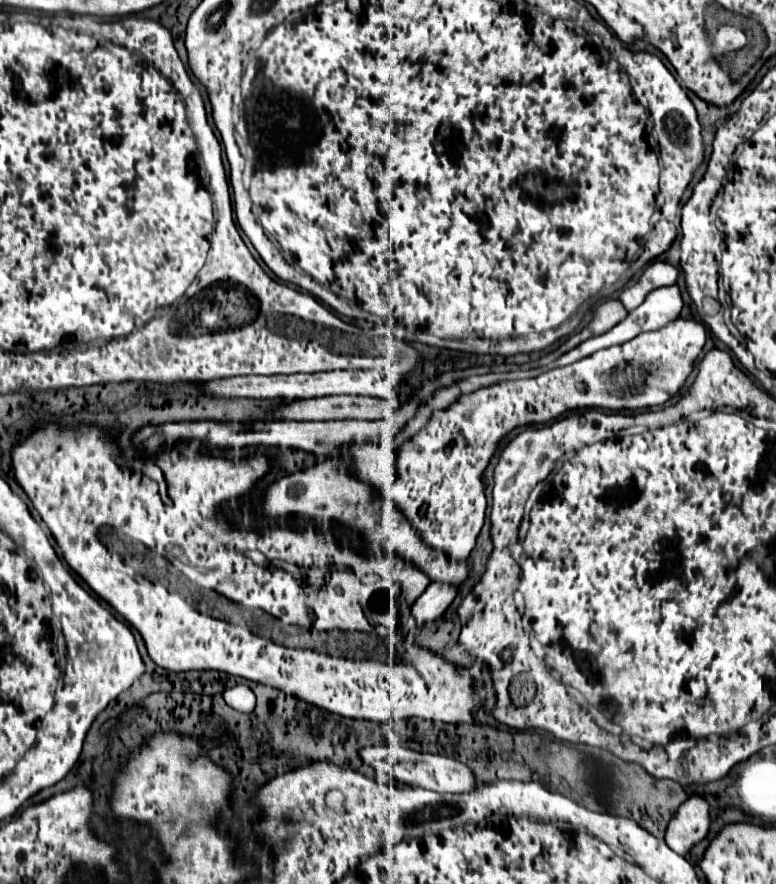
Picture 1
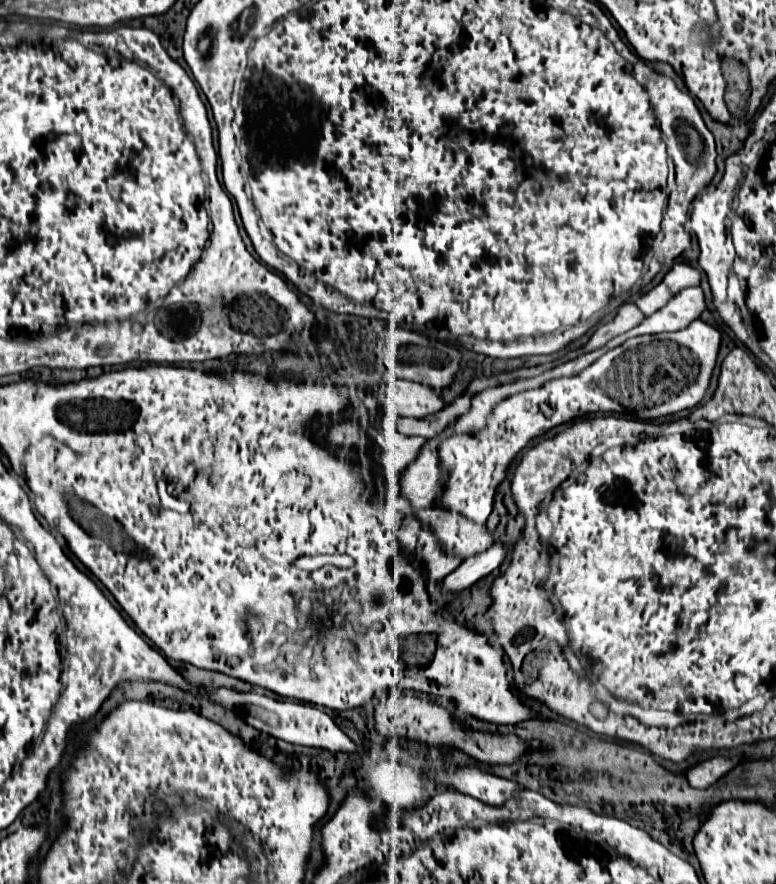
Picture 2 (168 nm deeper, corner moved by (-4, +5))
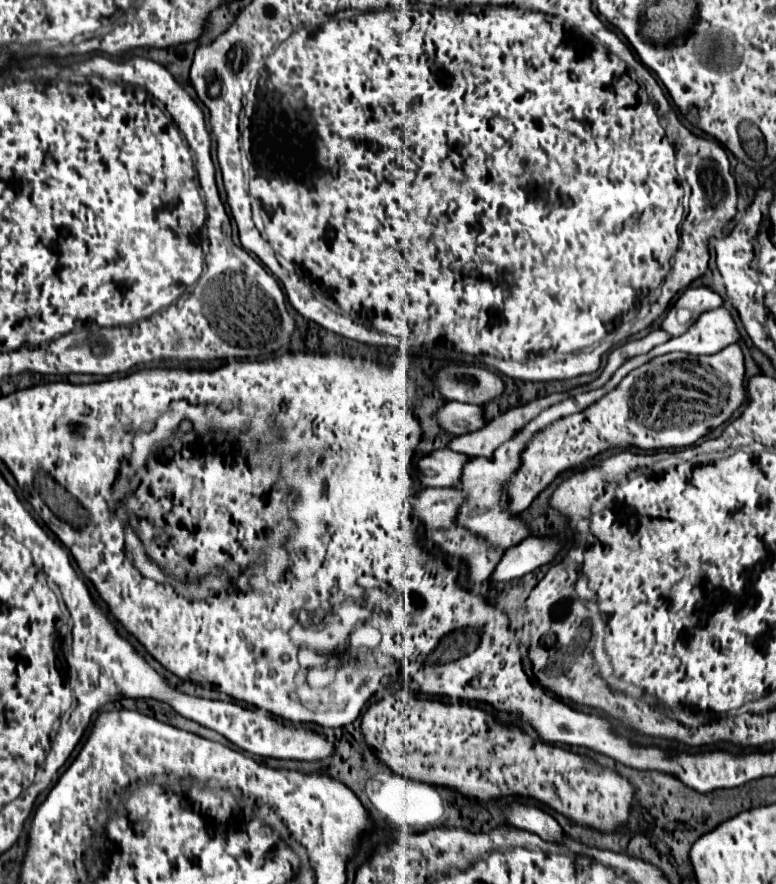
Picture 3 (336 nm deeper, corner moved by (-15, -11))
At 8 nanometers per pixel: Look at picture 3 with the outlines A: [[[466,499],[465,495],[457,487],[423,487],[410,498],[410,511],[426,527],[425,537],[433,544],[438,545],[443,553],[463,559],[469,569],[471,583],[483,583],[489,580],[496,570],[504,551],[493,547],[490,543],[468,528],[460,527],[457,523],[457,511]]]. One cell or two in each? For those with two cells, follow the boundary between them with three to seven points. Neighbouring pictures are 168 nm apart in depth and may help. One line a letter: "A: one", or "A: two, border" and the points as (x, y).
A: one

